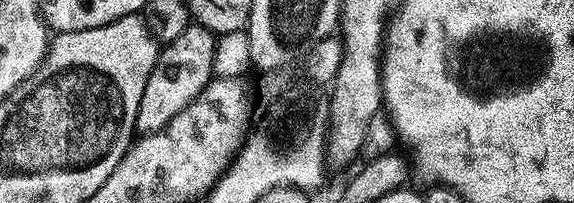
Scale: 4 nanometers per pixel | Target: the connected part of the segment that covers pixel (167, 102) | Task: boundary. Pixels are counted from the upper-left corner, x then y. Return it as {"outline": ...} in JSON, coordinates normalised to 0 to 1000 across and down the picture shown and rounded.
{"outline":[[[329,123],[319,148],[315,182],[279,246],[275,315],[267,360],[260,360],[260,399],[253,399],[246,517],[239,517],[237,650],[258,665],[277,645],[357,438],[375,345],[376,187],[375,158],[362,133]]]}

